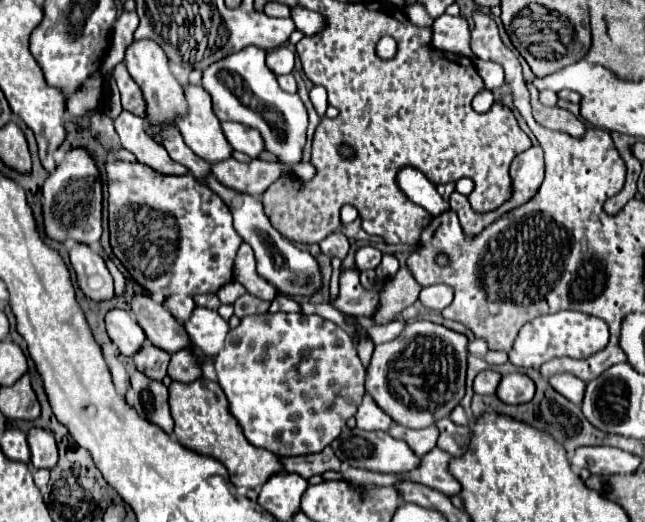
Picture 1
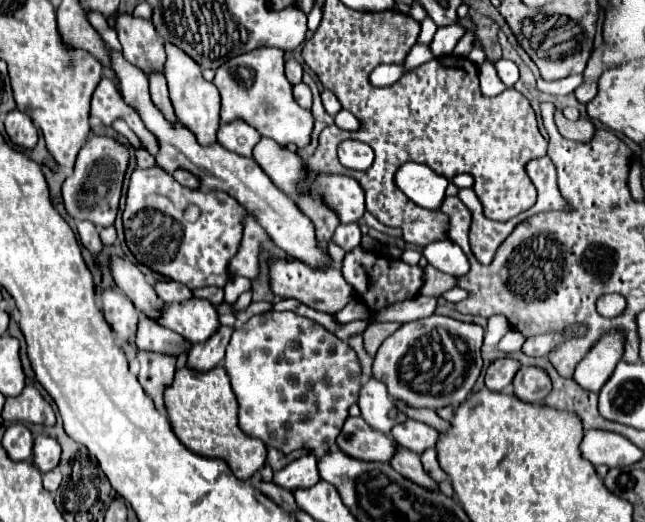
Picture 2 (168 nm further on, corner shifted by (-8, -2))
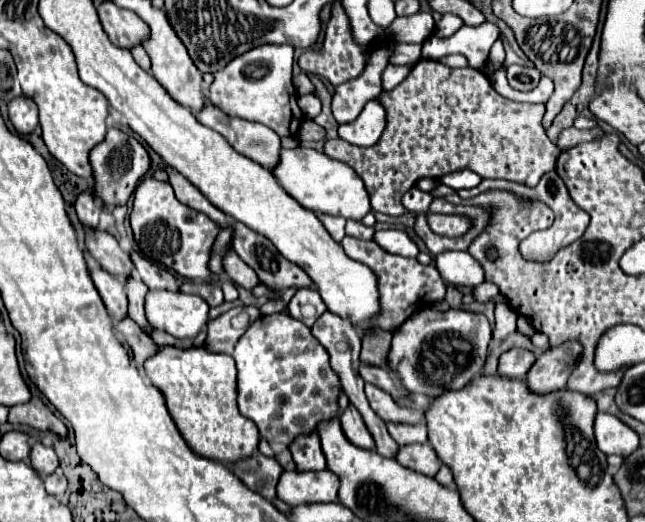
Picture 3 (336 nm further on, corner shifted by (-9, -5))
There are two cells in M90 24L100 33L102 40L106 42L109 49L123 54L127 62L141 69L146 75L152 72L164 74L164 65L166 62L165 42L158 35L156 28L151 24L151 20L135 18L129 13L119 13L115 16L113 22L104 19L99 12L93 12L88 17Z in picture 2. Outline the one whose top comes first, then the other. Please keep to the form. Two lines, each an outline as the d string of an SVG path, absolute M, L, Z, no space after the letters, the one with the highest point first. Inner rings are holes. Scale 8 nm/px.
M93 12L88 17L90 24L100 33L102 40L106 42L109 49L114 50L118 53L122 53L122 46L120 39L118 38L118 32L114 28L110 20L104 19L99 12Z
M119 13L112 22L118 32L118 38L122 46L123 57L133 66L141 69L146 75L152 72L164 74L164 65L166 62L165 42L158 35L156 28L151 24L151 20L135 18L129 13Z

